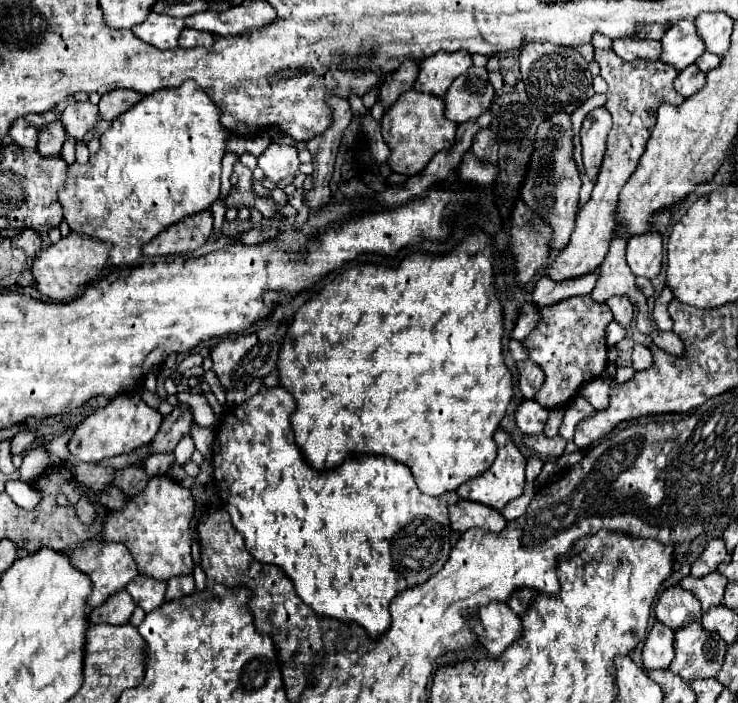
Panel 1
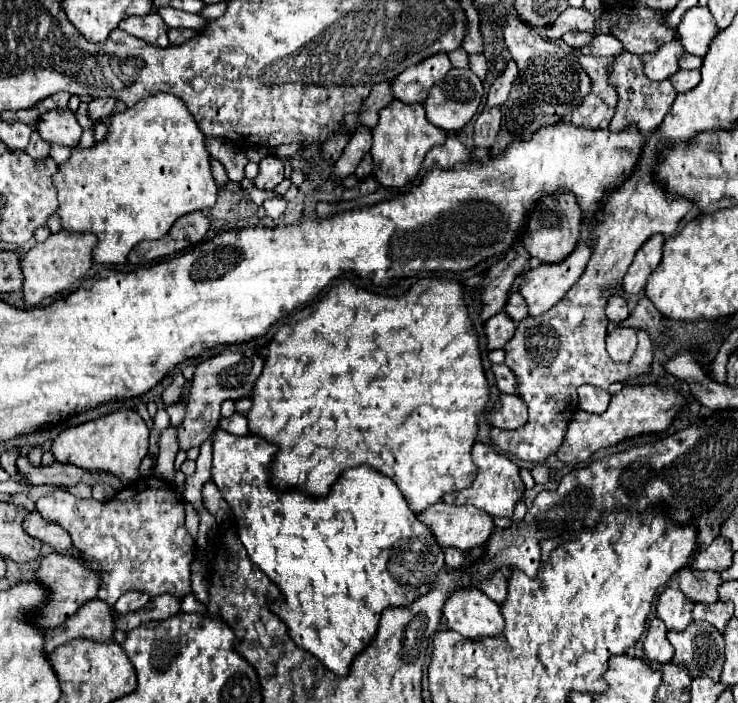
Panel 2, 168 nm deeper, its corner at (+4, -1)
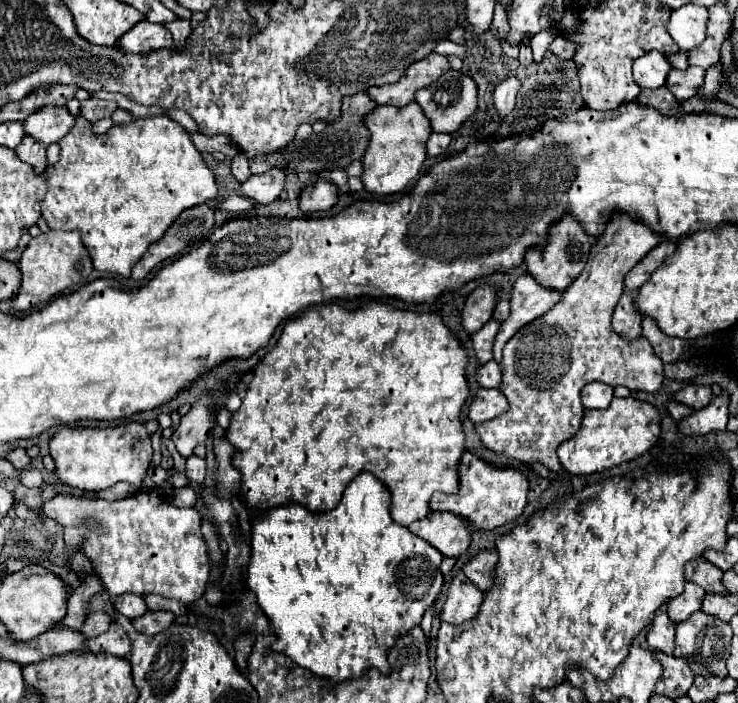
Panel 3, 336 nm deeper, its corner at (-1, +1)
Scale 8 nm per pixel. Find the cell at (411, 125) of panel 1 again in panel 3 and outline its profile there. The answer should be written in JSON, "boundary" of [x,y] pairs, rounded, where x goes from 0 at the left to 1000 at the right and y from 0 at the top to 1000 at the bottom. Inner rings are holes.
{"boundary":[[[564,145],[547,154],[539,151],[512,151],[501,165],[496,165],[496,179],[501,185],[501,208],[491,225],[493,233],[493,267],[504,276],[534,276],[545,273],[556,256],[561,256],[577,228],[577,199],[585,191],[583,171],[575,165]]]}

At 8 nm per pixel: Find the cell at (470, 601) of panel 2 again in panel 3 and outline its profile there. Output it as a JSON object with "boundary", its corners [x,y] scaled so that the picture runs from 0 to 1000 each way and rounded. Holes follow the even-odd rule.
{"boundary":[[[621,814],[607,836],[604,859],[596,871],[596,882],[607,888],[626,888],[648,876],[656,856],[656,842],[645,836],[626,814]]]}

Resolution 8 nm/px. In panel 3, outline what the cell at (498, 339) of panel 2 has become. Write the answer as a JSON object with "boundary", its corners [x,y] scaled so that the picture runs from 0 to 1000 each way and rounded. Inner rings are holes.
{"boundary":[[[667,452],[664,458],[659,458],[659,464],[653,464],[648,472],[640,475],[642,498],[653,518],[667,512],[667,492],[669,492],[669,481],[672,481],[675,469],[678,469],[678,461],[675,461],[675,455]]]}

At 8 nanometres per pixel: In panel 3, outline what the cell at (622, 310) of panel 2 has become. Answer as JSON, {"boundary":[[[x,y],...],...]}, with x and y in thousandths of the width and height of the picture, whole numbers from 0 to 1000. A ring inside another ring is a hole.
{"boundary":[[[843,418],[837,432],[835,432],[832,450],[829,450],[832,472],[843,475],[848,484],[862,481],[862,478],[867,478],[867,455],[870,455],[870,450],[859,435],[856,421],[854,418]]]}

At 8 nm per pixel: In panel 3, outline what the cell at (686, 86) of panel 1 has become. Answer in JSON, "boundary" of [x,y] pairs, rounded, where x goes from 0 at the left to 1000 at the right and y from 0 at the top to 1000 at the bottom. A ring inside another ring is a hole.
{"boundary":[[[935,94],[932,100],[908,100],[902,122],[908,125],[908,131],[919,139],[919,142],[932,142],[940,137],[943,125],[954,117],[954,105],[957,100],[951,100],[949,94]]]}

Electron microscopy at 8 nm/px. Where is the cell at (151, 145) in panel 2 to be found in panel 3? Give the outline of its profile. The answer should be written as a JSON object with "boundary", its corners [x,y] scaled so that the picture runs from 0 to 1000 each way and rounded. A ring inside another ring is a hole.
{"boundary":[[[225,162],[154,176],[138,199],[117,182],[117,168],[106,165],[100,185],[79,205],[84,211],[81,228],[62,239],[65,273],[57,287],[57,307],[73,327],[111,330],[114,350],[119,353],[130,384],[176,393],[179,376],[198,358],[198,350],[220,339],[244,302],[295,279],[290,248],[279,236],[257,191]]]}

